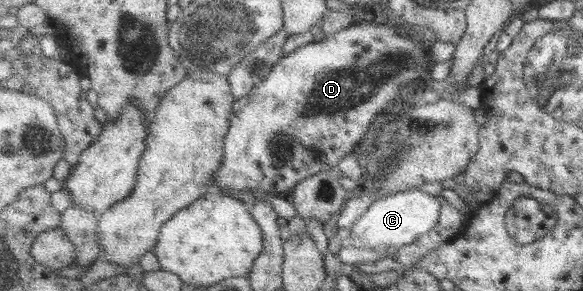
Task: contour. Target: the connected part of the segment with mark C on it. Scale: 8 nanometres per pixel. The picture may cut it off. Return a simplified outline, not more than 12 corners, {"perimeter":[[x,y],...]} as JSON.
{"perimeter":[[419,188],[379,198],[354,245],[396,251],[431,233],[443,205]]}

